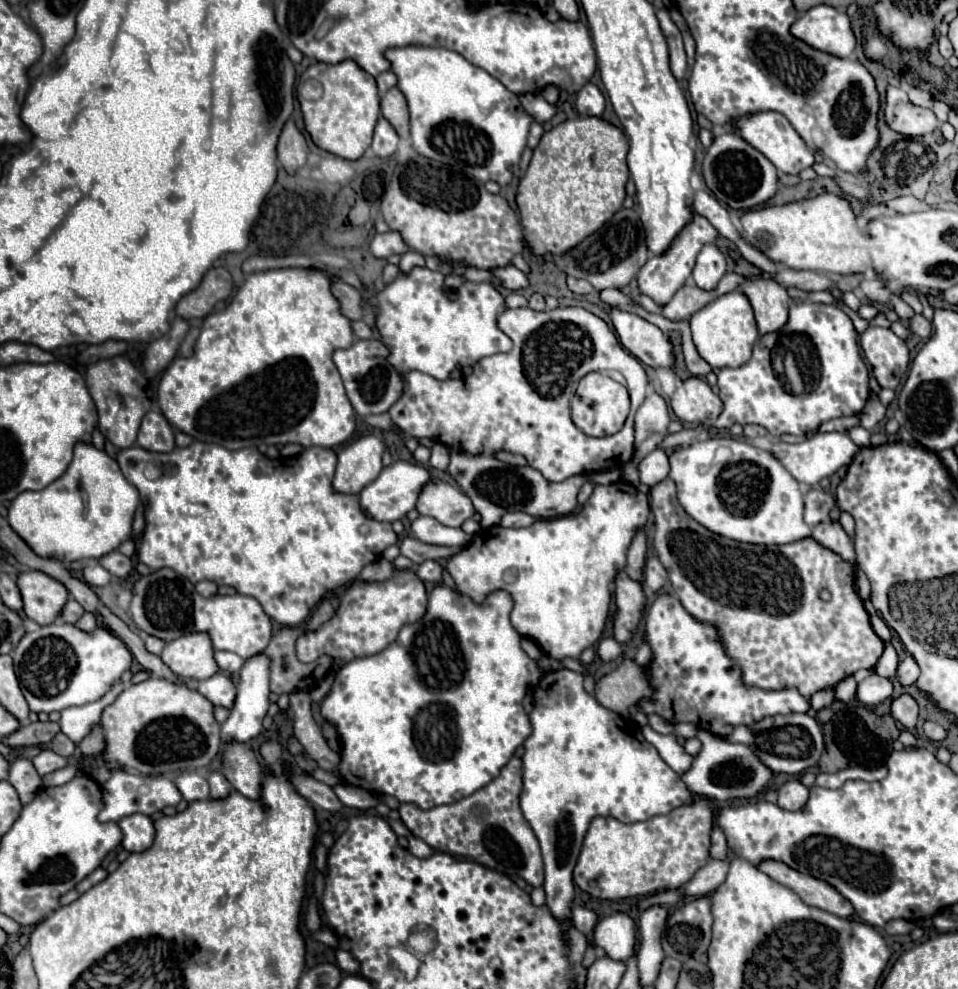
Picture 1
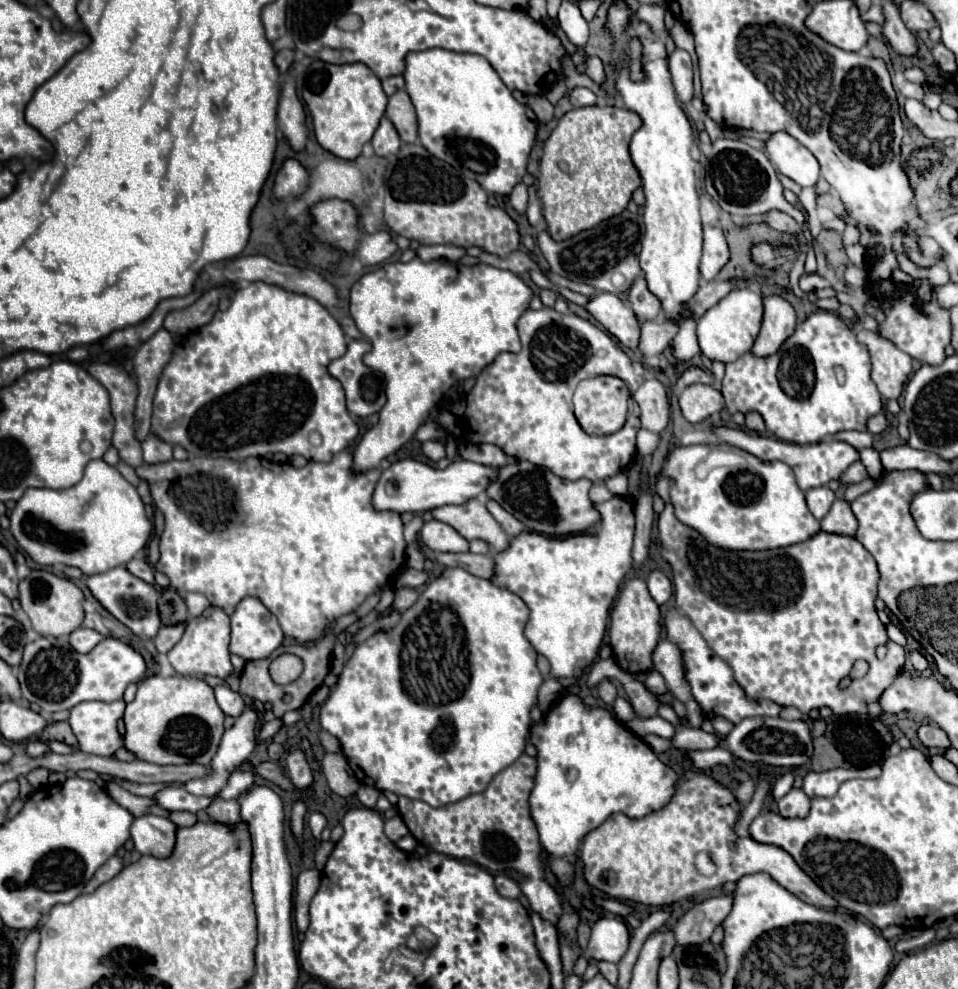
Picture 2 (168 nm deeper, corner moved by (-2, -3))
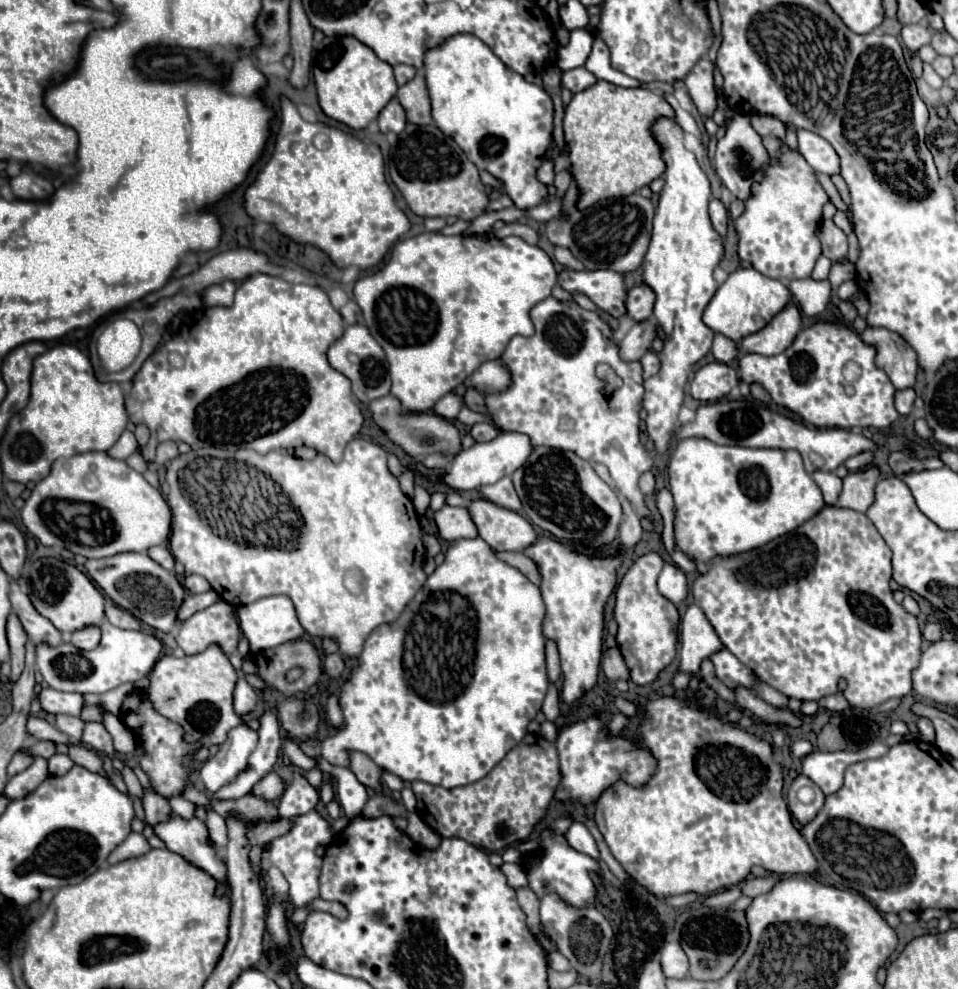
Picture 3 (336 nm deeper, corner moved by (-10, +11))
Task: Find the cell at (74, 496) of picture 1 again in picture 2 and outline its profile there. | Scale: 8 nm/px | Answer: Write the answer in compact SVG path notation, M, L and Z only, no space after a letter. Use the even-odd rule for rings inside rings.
M92 460L84 470L84 478L66 490L28 488L10 514L10 530L16 542L28 552L28 556L36 564L42 566L64 564L64 566L76 566L84 574L100 574L110 568L126 564L138 552L142 552L150 540L152 522L144 512L144 504L136 488L128 480L124 480L124 476L114 466L106 464L104 460ZM70 534L80 538L82 542L70 542Z

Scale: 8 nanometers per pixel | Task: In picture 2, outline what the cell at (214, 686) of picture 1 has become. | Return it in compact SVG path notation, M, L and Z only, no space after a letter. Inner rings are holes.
M216 686L214 692L216 692L218 706L222 708L222 712L226 716L234 716L236 718L236 716L240 716L246 710L246 700L238 692L234 692L232 688L228 688L228 686Z

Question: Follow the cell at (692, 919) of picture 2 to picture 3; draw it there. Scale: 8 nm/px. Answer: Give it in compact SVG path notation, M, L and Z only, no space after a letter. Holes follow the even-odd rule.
M768 876L768 878L748 878L748 880L744 880L744 882L740 884L740 888L742 888L742 894L744 894L744 896L754 898L754 896L760 896L760 894L768 892L768 890L776 884L776 880L778 880L778 876Z

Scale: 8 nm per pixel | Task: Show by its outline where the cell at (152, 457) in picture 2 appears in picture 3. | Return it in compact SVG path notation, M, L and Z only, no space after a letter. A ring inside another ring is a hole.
M162 442L162 444L158 444L158 450L156 450L156 462L158 464L166 464L166 462L170 462L176 456L178 456L176 442Z

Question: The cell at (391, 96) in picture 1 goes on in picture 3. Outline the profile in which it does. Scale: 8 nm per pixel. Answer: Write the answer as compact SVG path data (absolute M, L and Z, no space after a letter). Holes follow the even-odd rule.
M420 70L416 72L416 76L410 82L406 82L404 86L398 88L396 98L402 104L402 108L406 110L406 118L410 124L426 126L432 122L428 88L424 82L424 74Z

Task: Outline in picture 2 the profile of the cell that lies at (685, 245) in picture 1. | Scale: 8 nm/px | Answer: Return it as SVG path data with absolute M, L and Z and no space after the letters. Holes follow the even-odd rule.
M638 278L630 288L630 306L638 318L638 322L644 320L656 320L660 316L660 300L648 292L646 280Z

